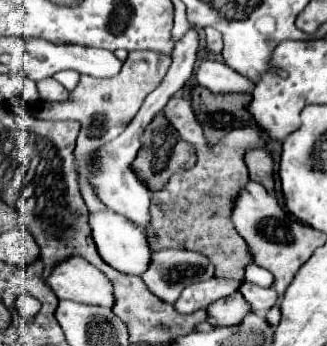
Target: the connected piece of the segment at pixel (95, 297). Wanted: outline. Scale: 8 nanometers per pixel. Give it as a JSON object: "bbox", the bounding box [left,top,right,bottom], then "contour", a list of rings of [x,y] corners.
{"bbox":[46,256,114,306],"contour":[[[72,256],[54,264],[46,284],[58,298],[98,306],[114,304],[110,280],[82,256]]]}

